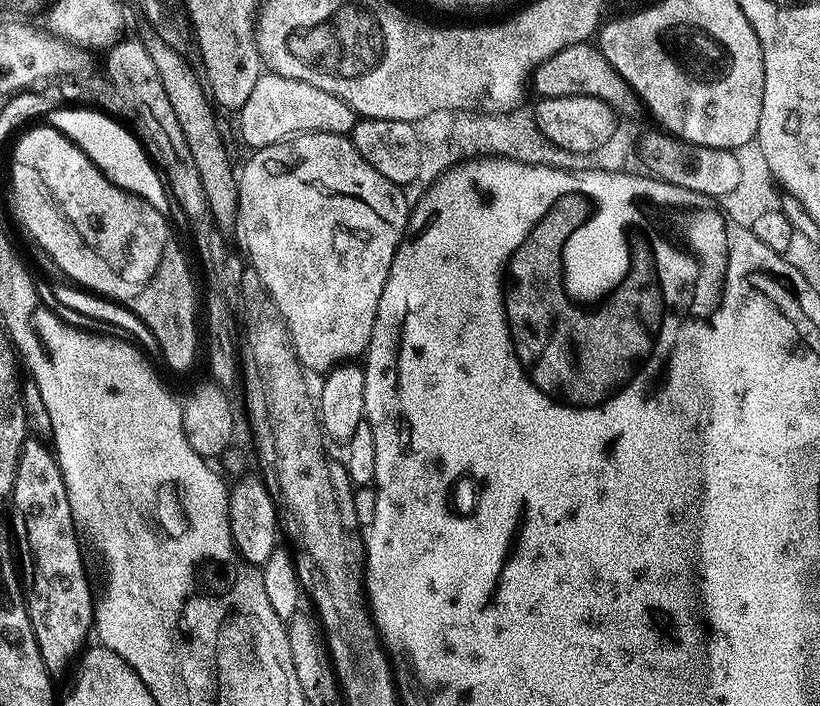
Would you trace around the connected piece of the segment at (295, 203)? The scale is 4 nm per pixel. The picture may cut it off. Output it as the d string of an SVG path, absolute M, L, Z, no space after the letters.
M305 132L303 136L293 136L290 140L280 140L265 148L257 148L251 155L252 157L245 162L244 169L239 169L238 172L235 243L238 242L244 247L244 252L248 255L247 263L254 270L258 270L258 278L266 286L272 301L278 306L290 330L292 345L300 363L309 373L331 373L337 366L355 361L367 353L370 334L374 330L374 318L378 314L378 298L382 298L382 286L386 286L386 278L394 262L394 254L408 231L410 200L408 204L407 198L404 197L405 189L401 185L390 182L390 178L382 178L382 174L378 174L378 170L374 170L374 166L370 166L370 162L366 162L362 154L358 154L358 150L348 136Z

